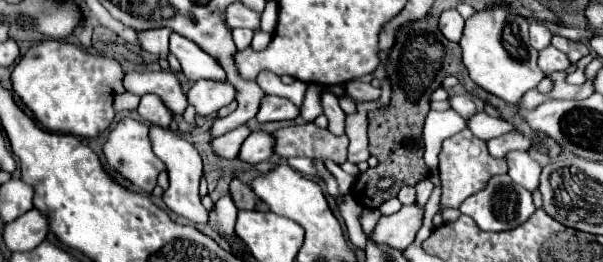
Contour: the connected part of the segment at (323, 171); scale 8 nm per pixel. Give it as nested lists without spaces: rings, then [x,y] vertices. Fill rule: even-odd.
[[[315,159],[315,166],[317,167],[317,170],[319,171],[320,175],[326,185],[327,193],[331,195],[337,204],[340,203],[341,197],[343,193],[339,190],[338,184],[333,177],[333,175],[326,169],[323,161],[319,159]]]

